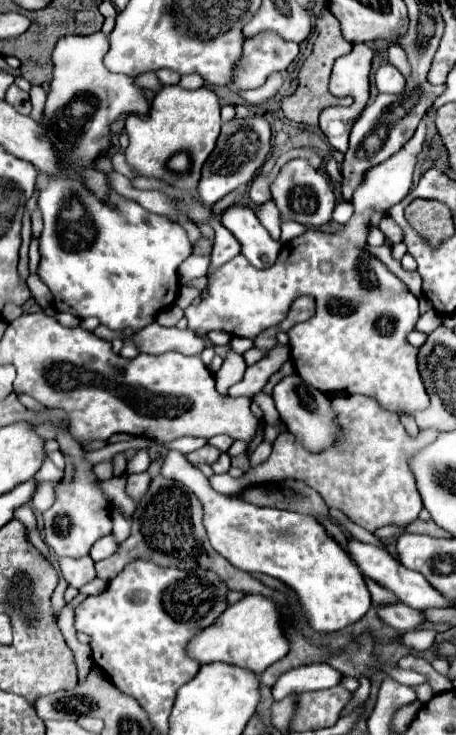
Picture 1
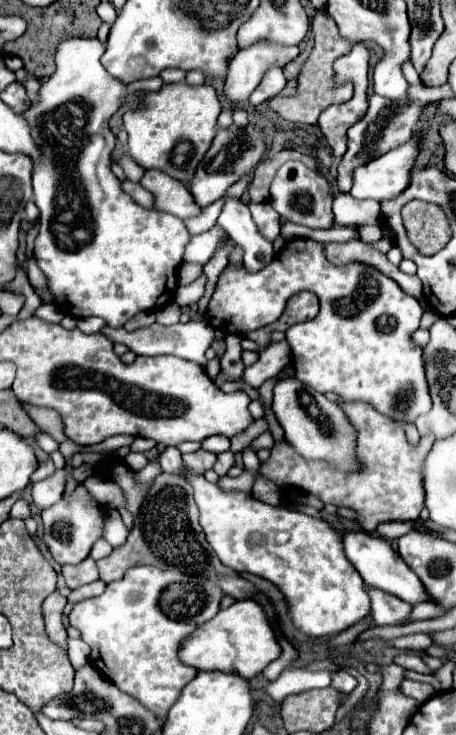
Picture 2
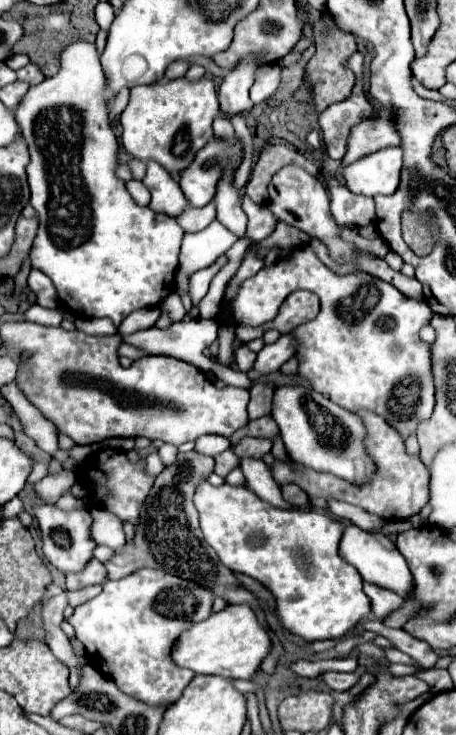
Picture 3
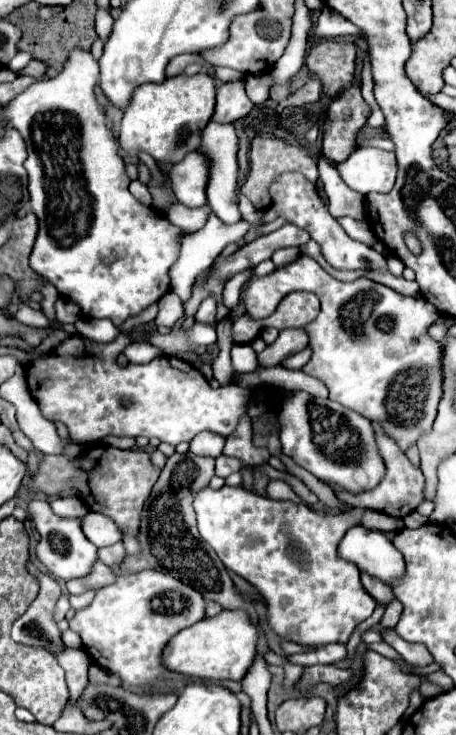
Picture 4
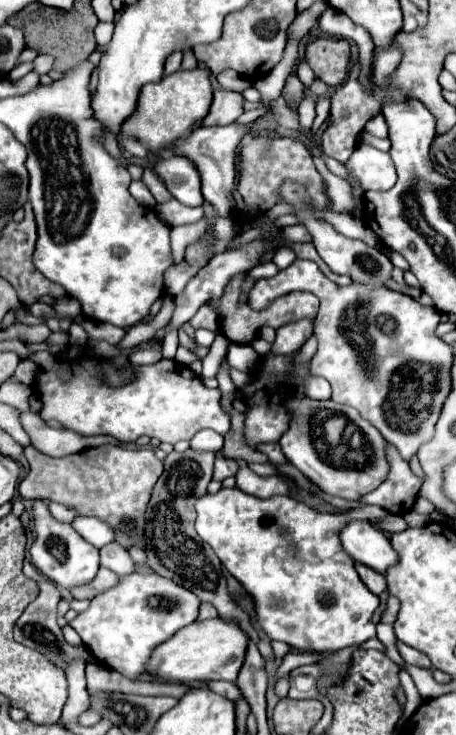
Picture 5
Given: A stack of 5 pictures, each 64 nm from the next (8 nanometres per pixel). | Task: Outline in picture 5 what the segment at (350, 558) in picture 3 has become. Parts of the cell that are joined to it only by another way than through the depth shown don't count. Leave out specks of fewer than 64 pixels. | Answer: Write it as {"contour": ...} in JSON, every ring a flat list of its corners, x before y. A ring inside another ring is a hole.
{"contour":[[350,520,348,526,340,530,340,540,350,558,378,570,380,574,396,564,396,552,392,550,390,540,368,520]]}

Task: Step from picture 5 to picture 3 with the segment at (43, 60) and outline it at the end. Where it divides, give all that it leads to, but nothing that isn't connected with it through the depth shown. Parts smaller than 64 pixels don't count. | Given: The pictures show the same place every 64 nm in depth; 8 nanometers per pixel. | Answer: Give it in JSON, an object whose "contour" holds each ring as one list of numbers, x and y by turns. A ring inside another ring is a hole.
{"contour":[[28,64,28,66,24,66,24,68,20,68,20,70,16,70,16,76,18,76,18,80,26,80,30,86,32,84,38,84,38,82,42,82,46,76,42,74,42,70,36,66,36,64]]}

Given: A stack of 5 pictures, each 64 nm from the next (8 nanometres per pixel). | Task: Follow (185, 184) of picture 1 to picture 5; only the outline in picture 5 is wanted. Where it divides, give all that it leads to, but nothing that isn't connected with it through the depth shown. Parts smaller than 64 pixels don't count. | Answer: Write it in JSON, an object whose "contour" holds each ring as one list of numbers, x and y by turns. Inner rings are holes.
{"contour":[[200,66,194,70,178,70,170,76,164,76,158,84,146,84,140,90,136,112,132,118,128,118,122,130,138,138,152,152,162,154,164,144,172,144,176,136,188,136,192,128,200,126,200,120,206,116,210,102,212,102,210,72]]}

